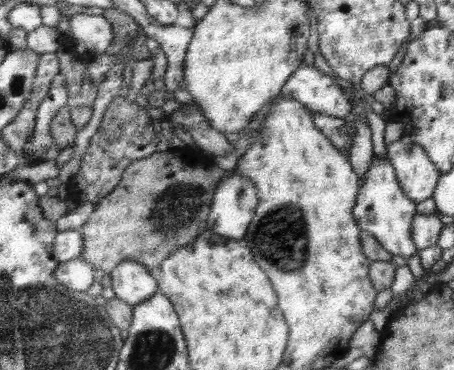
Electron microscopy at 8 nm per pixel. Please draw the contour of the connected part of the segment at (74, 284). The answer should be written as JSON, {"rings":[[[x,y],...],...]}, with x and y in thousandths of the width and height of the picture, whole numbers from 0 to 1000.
{"rings":[[[174,695],[165,703],[132,708],[123,724],[123,754],[134,770],[167,789],[192,789],[207,762],[209,730],[192,703]]]}

